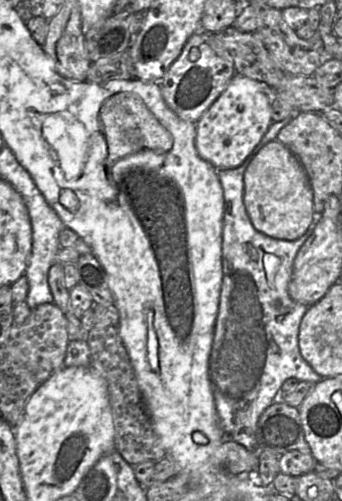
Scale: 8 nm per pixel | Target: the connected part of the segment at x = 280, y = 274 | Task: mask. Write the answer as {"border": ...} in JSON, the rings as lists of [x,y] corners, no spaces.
{"border":[[[293,109],[284,120],[273,122],[240,166],[217,170],[224,199],[222,284],[209,358],[209,380],[226,439],[249,451],[257,448],[256,431],[260,416],[277,400],[287,379],[312,383],[323,379],[306,362],[299,349],[299,326],[308,306],[294,301],[288,291],[296,254],[311,235],[315,221],[296,240],[274,239],[253,227],[243,201],[243,177],[247,166],[258,151],[275,140],[280,130],[300,113],[303,112]]]}

